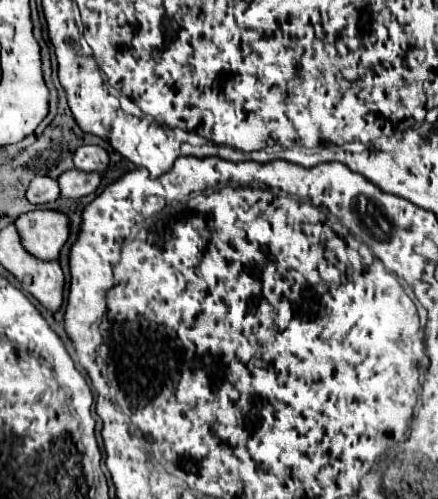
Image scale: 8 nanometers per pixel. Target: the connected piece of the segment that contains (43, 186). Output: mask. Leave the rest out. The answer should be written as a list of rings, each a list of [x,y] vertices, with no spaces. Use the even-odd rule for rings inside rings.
[[[38,174],[32,182],[30,182],[30,188],[26,192],[26,198],[32,202],[32,204],[48,204],[48,202],[54,202],[60,198],[60,190],[58,190],[58,180],[56,178],[50,178],[46,174]]]

